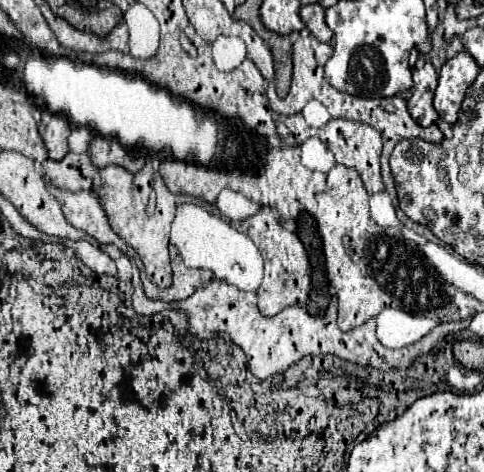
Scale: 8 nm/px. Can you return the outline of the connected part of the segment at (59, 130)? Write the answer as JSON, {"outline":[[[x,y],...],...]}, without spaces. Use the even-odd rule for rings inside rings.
{"outline":[[[43,110],[41,122],[39,122],[39,134],[47,146],[51,160],[61,160],[67,152],[67,138],[71,132],[71,122],[63,114],[51,114],[49,110]]]}

